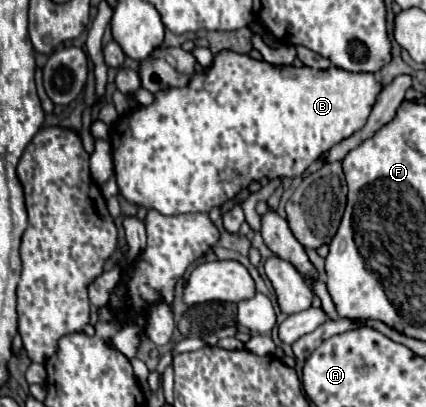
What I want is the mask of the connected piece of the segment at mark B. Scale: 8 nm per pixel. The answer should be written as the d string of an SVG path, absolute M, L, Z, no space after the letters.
M222 51L214 57L214 65L206 73L196 73L186 87L156 93L152 105L134 107L134 113L122 115L110 127L120 193L134 205L178 215L220 207L240 189L264 177L298 177L332 145L364 127L382 87L372 73L348 73L334 65L326 71L274 67L248 55Z

